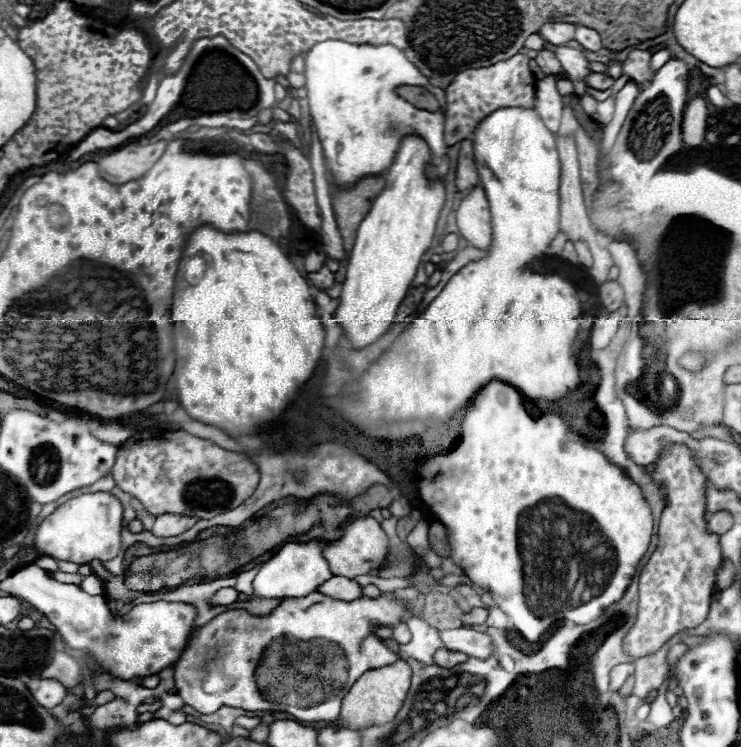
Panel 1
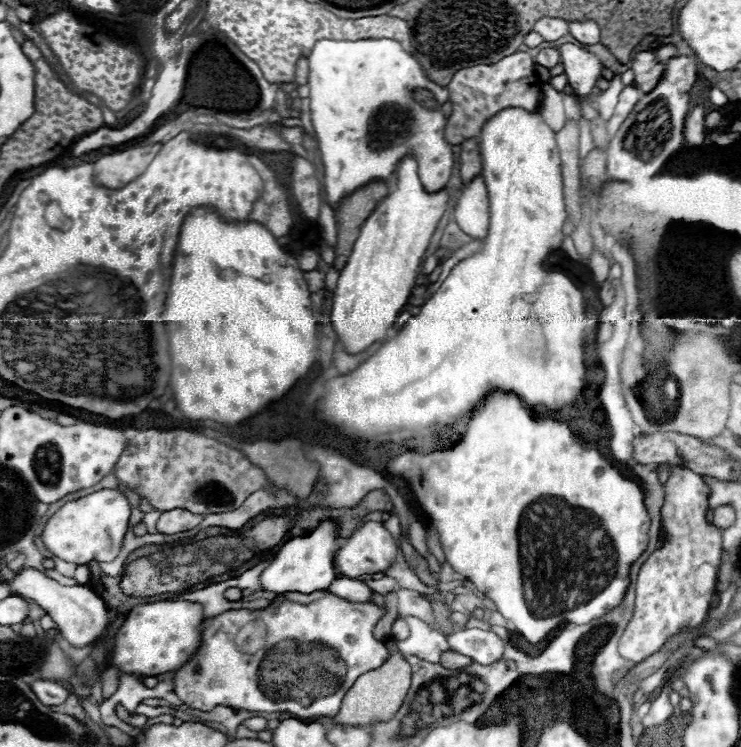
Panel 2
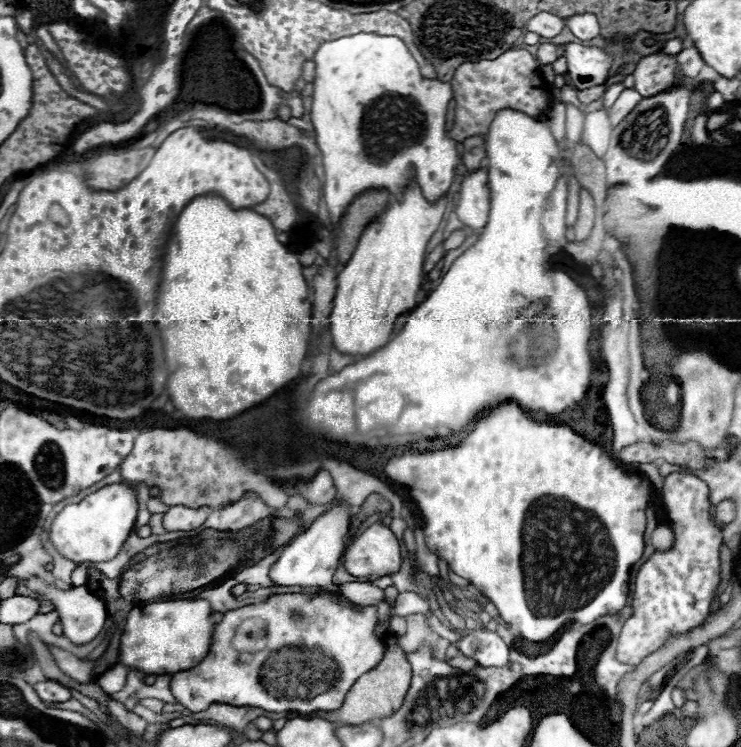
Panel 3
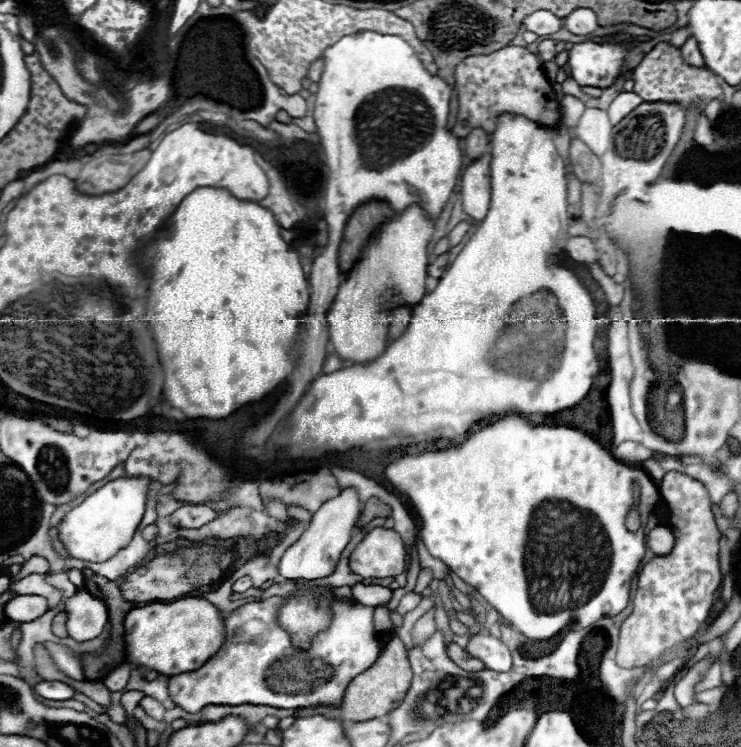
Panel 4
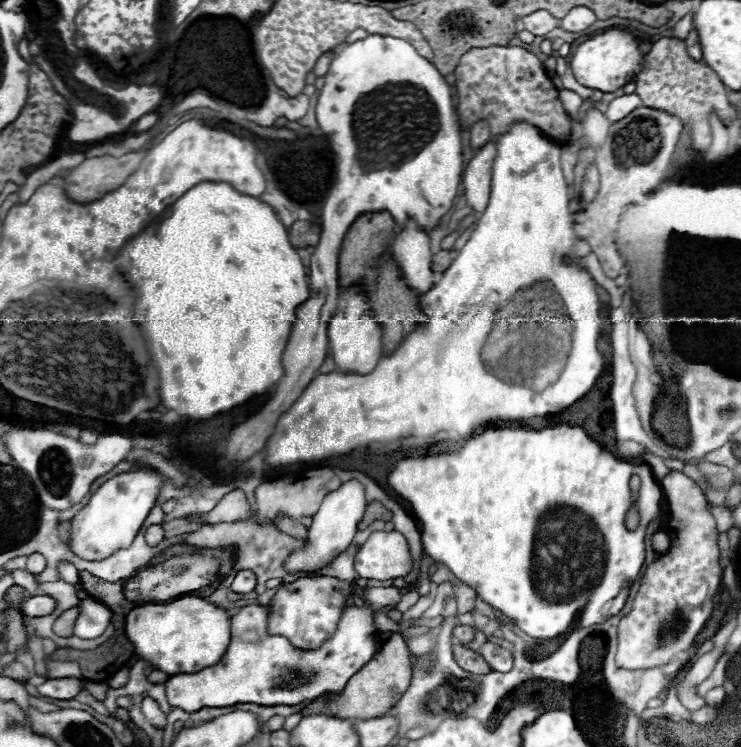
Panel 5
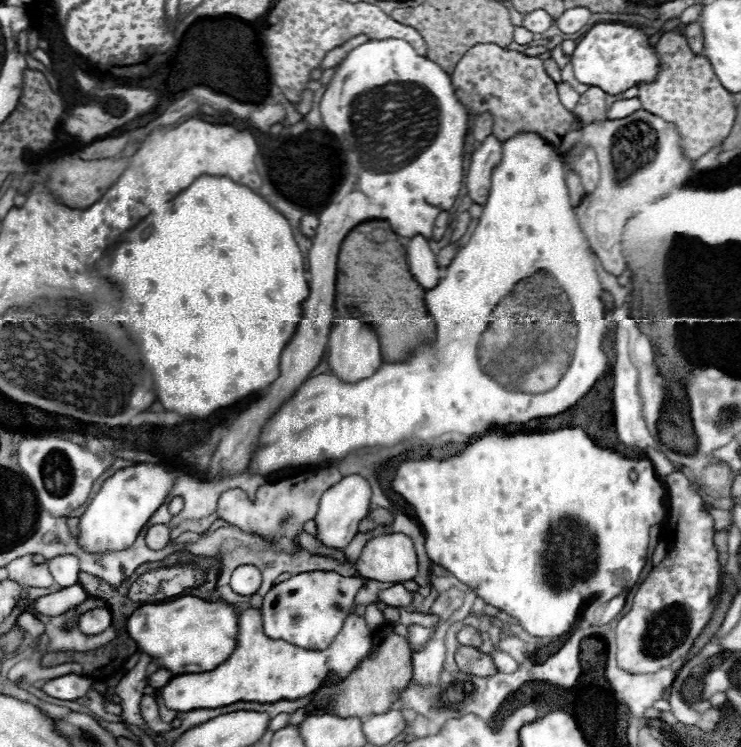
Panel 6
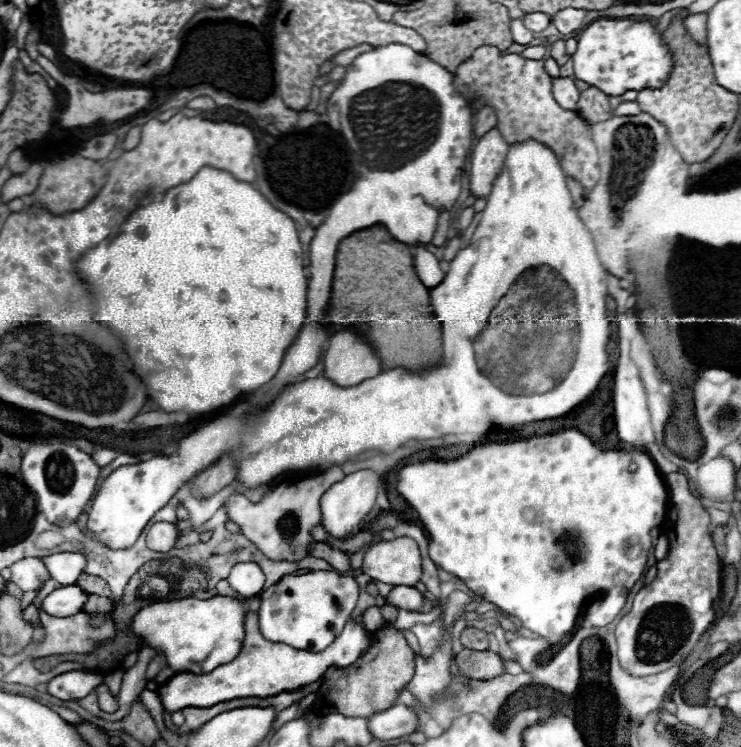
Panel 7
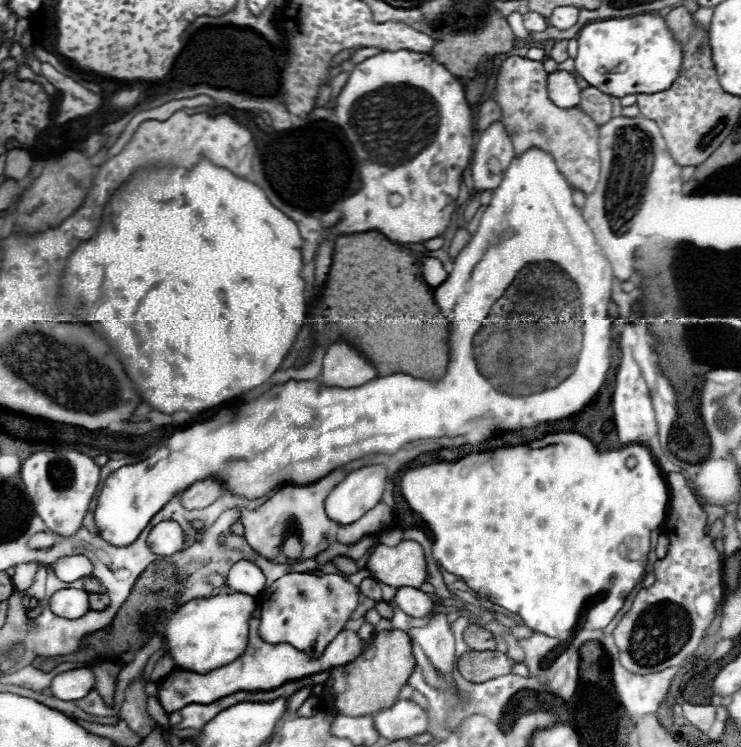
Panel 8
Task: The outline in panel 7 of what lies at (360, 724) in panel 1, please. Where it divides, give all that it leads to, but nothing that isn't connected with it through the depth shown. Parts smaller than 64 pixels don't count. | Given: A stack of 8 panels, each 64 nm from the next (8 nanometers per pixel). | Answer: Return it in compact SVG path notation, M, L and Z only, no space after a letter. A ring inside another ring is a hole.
M392 626L388 628L380 628L374 632L374 642L372 642L372 654L364 654L362 658L358 658L352 666L348 668L330 668L324 676L324 684L322 684L322 692L320 692L320 700L318 700L318 708L320 702L324 704L324 708L320 708L322 712L336 712L336 714L344 714L344 716L356 716L356 718L368 718L374 712L382 712L382 708L390 708L398 694L404 690L404 686L410 682L410 678L414 676L414 652L408 646L404 634Z

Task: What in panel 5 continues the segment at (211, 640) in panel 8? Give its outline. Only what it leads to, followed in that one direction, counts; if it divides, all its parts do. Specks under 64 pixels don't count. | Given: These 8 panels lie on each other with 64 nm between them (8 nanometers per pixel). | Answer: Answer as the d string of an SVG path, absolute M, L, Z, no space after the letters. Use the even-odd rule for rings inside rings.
M182 596L170 604L138 606L138 648L136 654L150 662L156 670L170 676L198 672L214 666L226 654L232 638L232 618L224 608L218 608L198 596Z

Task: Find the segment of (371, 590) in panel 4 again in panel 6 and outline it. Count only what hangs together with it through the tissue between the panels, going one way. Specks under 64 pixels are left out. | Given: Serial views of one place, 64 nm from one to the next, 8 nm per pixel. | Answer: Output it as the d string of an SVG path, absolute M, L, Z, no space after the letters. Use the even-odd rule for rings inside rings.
M396 584L396 586L392 586L380 594L380 602L388 604L388 606L396 606L396 608L410 606L412 598L414 598L414 592L406 590L402 584Z

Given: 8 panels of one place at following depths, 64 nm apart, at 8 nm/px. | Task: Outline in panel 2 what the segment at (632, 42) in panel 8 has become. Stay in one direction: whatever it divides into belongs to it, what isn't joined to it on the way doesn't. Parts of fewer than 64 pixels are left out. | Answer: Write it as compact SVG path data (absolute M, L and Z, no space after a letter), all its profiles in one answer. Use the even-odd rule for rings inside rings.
M562 44L560 60L564 62L564 74L568 78L568 84L578 96L588 94L602 78L602 60L576 44Z

